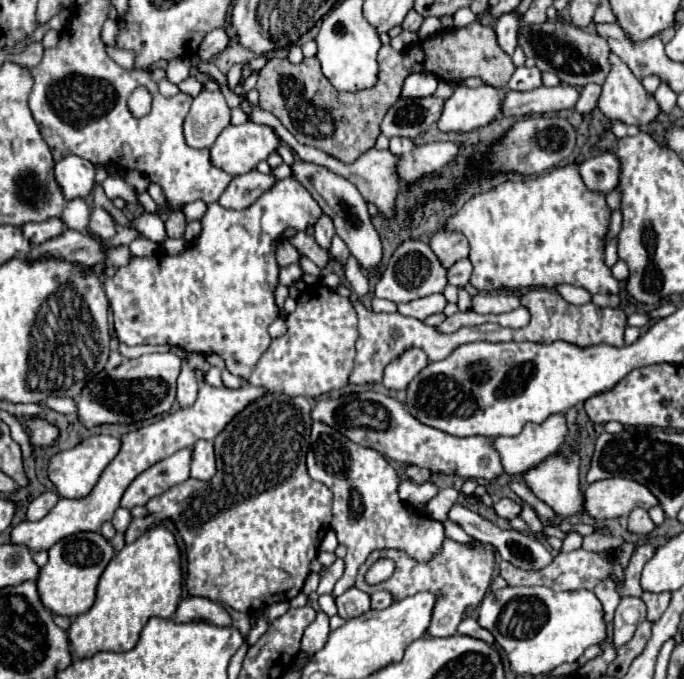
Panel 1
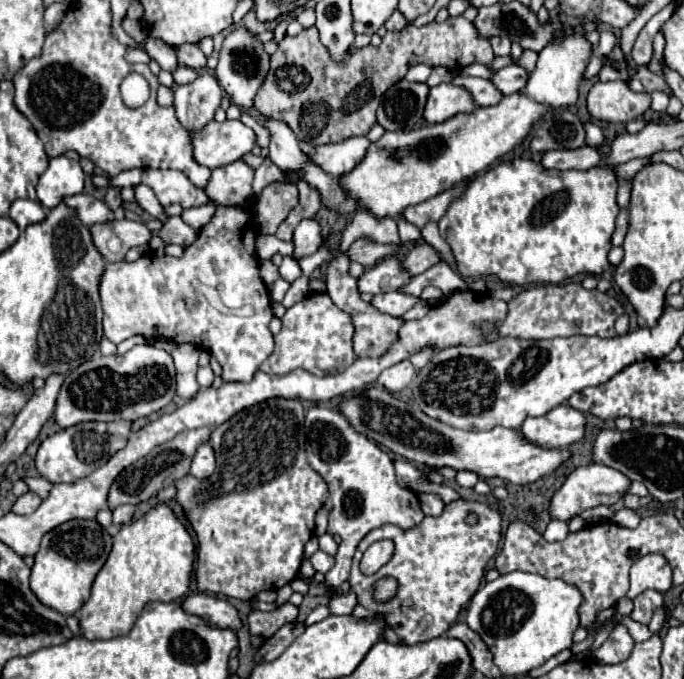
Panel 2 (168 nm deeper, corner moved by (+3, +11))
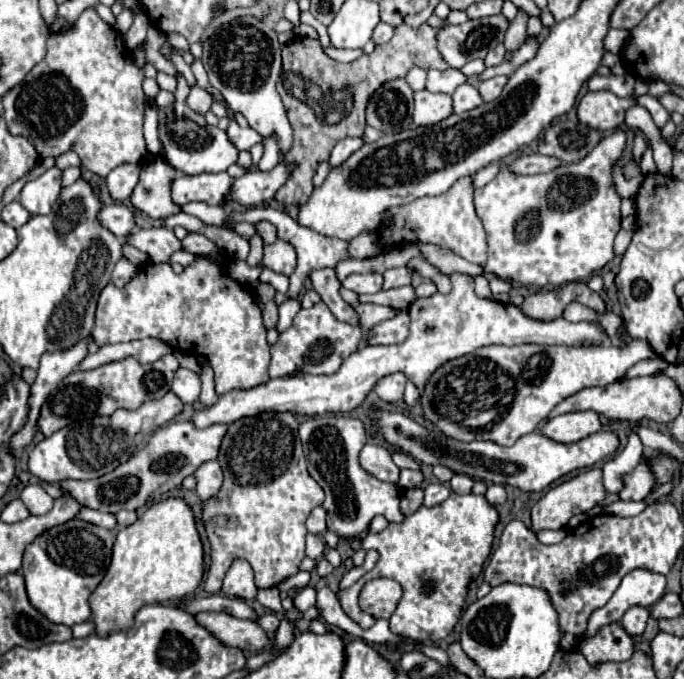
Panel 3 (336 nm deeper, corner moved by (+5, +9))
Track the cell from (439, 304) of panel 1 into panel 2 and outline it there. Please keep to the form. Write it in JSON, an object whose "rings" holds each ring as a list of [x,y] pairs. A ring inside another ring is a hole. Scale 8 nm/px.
{"rings":[[[393,291],[393,293],[381,293],[381,295],[375,295],[375,299],[373,299],[371,303],[373,303],[379,311],[383,311],[383,313],[401,317],[401,315],[403,315],[405,311],[409,311],[417,301],[421,301],[421,299],[415,297],[415,295],[401,293],[401,291]]]}

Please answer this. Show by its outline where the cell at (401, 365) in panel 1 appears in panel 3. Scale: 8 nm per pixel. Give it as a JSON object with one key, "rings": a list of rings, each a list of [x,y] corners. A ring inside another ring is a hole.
{"rings":[[[393,373],[393,375],[387,375],[383,379],[377,381],[375,385],[375,393],[379,395],[379,399],[387,401],[387,403],[395,403],[399,399],[403,399],[403,389],[405,389],[405,375],[401,373]]]}

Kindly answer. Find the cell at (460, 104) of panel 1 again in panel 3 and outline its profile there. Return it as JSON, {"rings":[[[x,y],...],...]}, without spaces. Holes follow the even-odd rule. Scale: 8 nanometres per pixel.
{"rings":[[[417,91],[413,95],[415,109],[413,109],[413,123],[417,127],[427,127],[433,123],[439,123],[441,119],[447,119],[451,109],[451,97],[445,93],[431,93],[431,91]]]}

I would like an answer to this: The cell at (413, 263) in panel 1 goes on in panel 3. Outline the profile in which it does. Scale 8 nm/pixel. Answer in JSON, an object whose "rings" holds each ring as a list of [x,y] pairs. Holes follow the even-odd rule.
{"rings":[[[367,273],[367,275],[349,275],[341,285],[355,291],[355,293],[377,293],[381,291],[383,277],[379,273]]]}

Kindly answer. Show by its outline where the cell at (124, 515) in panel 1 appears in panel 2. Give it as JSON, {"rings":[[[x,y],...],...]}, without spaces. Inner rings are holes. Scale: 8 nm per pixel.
{"rings":[[[119,505],[117,509],[113,509],[113,523],[117,525],[131,523],[133,513],[135,513],[135,505]]]}

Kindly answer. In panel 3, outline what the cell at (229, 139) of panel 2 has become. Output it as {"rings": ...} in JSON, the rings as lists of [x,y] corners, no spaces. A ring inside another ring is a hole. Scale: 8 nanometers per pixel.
{"rings":[[[183,75],[177,77],[177,91],[175,103],[169,107],[159,109],[159,141],[163,147],[163,157],[175,171],[185,175],[199,175],[199,173],[221,173],[227,171],[229,165],[237,161],[239,151],[227,139],[227,133],[219,127],[211,127],[205,123],[205,117],[189,109],[185,103],[189,93],[189,85]]]}

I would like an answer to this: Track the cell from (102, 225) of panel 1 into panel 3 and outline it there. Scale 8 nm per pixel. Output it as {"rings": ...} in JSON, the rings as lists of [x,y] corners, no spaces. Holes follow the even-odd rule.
{"rings":[[[123,163],[119,167],[115,167],[109,175],[107,175],[107,187],[113,199],[127,199],[131,197],[137,181],[139,181],[139,173],[141,173],[141,165],[139,163]]]}

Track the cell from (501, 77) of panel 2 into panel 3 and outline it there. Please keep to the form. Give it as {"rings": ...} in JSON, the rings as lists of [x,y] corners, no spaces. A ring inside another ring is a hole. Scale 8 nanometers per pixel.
{"rings":[[[493,77],[493,79],[489,79],[489,81],[479,83],[479,95],[481,95],[481,99],[483,99],[485,103],[495,101],[495,99],[501,95],[501,89],[503,89],[503,85],[505,85],[505,79],[507,79],[507,77]]]}

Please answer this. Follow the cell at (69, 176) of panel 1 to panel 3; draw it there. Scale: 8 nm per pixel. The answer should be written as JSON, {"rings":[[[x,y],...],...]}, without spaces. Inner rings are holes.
{"rings":[[[51,167],[33,181],[27,181],[19,193],[19,203],[31,215],[47,215],[61,191],[61,169]]]}

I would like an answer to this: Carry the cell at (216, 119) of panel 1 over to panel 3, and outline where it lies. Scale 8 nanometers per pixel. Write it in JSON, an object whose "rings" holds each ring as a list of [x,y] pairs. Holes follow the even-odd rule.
{"rings":[[[193,87],[191,93],[189,93],[189,97],[187,97],[187,103],[189,103],[189,107],[191,107],[193,111],[205,115],[205,113],[211,109],[213,99],[211,99],[211,95],[209,95],[207,91],[203,91],[203,89],[199,89],[199,87]]]}

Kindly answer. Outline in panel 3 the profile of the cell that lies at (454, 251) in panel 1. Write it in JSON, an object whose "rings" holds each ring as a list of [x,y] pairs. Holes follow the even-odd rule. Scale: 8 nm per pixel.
{"rings":[[[397,267],[397,269],[385,271],[383,273],[383,279],[385,279],[383,281],[383,289],[395,289],[395,287],[409,285],[411,277],[413,277],[413,273],[407,267]]]}

